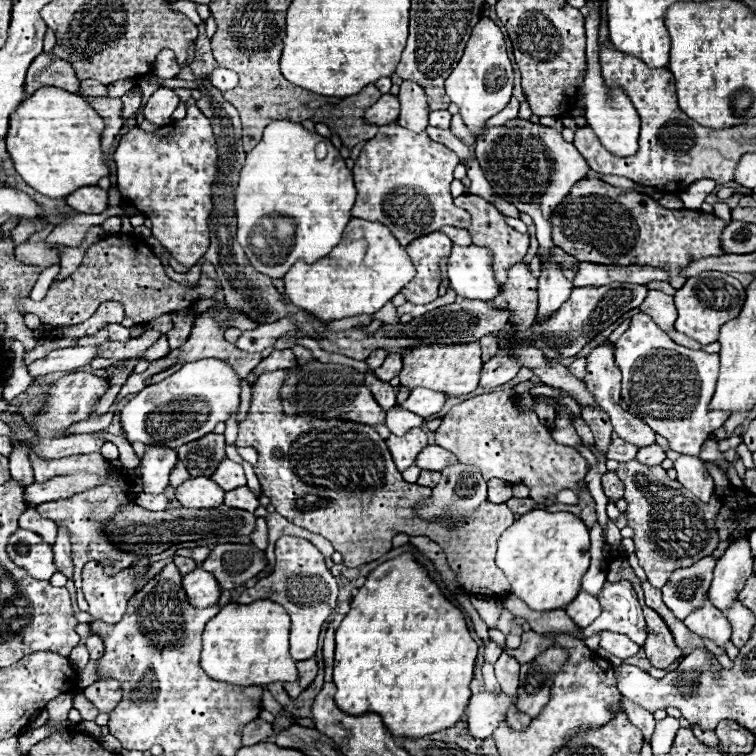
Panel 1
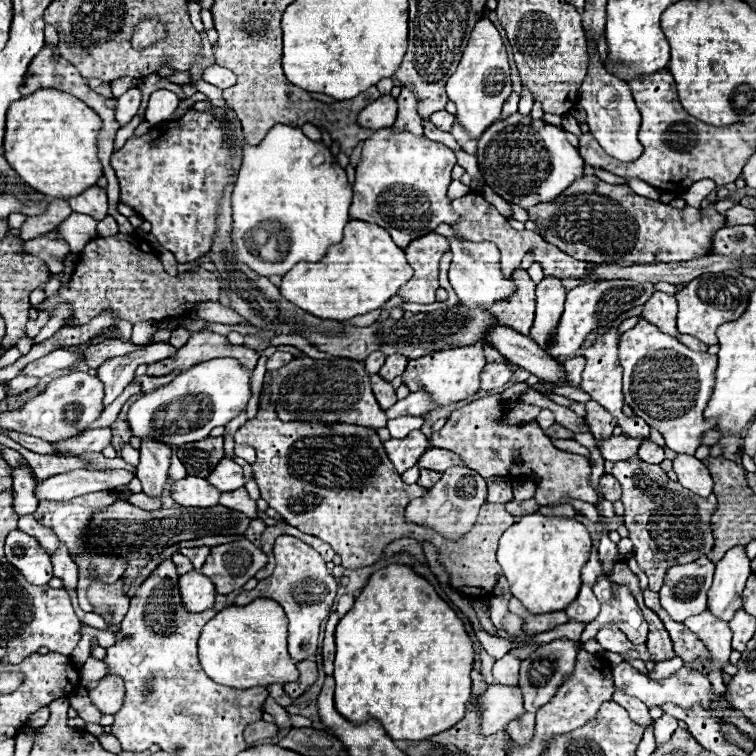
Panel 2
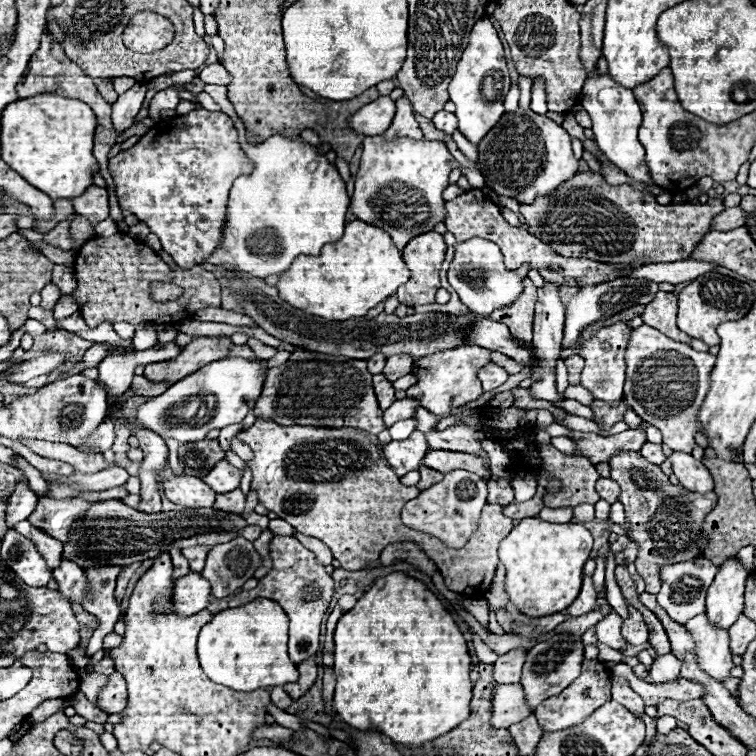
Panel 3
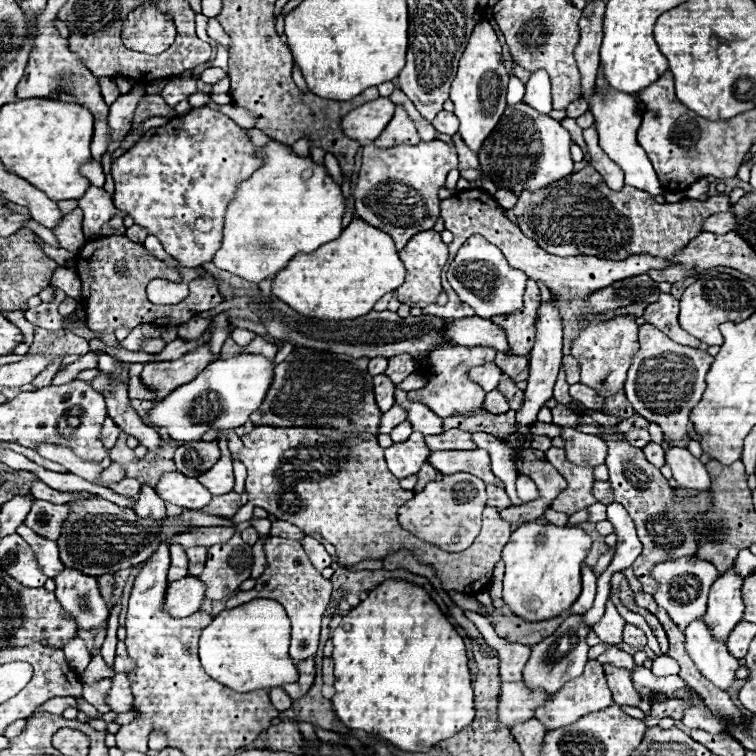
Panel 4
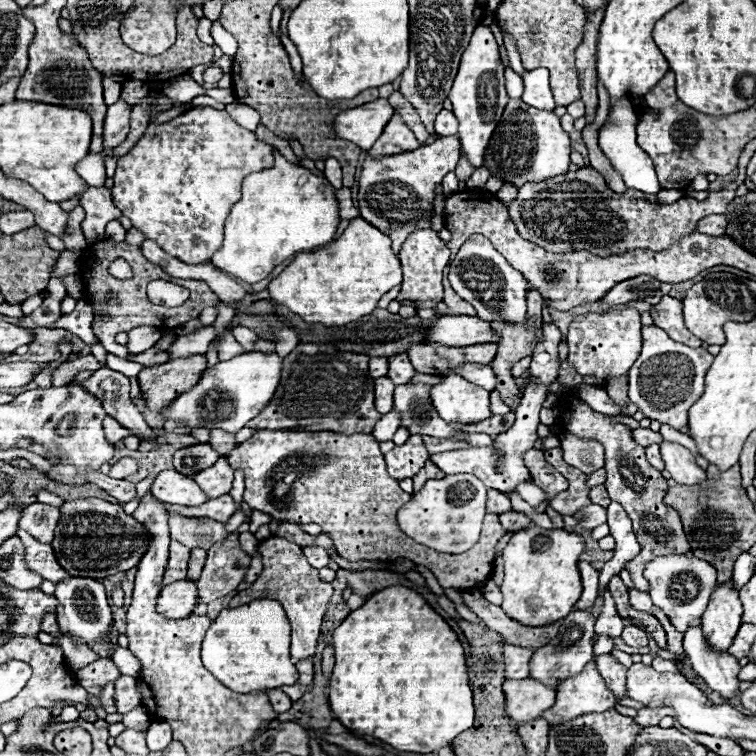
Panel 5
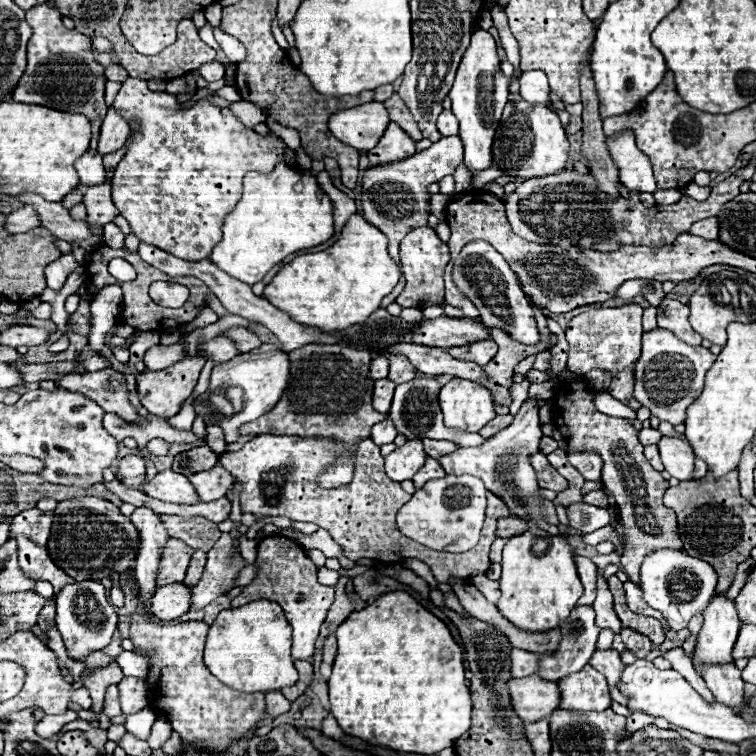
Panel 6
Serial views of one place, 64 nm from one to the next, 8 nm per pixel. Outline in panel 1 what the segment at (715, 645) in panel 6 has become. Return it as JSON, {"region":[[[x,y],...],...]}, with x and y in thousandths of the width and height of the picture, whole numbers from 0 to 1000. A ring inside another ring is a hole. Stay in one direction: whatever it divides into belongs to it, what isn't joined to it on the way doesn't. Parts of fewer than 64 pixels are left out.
{"region":[[[976,712],[974,717],[968,717],[968,722],[963,722],[958,735],[950,738],[937,791],[958,812],[963,802],[974,794],[987,765],[995,759],[995,743],[997,735],[992,730],[989,712]]]}

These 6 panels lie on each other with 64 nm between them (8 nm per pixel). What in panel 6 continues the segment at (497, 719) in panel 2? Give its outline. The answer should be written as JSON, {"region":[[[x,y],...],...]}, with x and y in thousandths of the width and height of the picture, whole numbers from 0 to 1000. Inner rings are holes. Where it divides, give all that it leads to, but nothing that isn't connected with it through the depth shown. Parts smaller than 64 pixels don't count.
{"region":[[[709,892],[698,897],[677,897],[672,902],[677,937],[683,939],[683,947],[693,955],[712,955],[722,947],[728,947],[738,929],[741,929],[741,913],[735,902],[720,902]]]}

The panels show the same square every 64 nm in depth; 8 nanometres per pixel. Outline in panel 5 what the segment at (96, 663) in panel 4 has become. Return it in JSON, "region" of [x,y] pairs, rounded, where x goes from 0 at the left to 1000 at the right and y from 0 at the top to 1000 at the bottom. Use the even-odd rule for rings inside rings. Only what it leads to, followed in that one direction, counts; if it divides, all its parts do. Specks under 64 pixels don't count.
{"region":[[[130,870],[127,876],[122,876],[114,884],[101,889],[106,907],[111,907],[119,918],[130,918],[135,913],[132,907],[138,907],[140,902],[151,902],[156,894],[159,894],[159,889],[146,870]]]}

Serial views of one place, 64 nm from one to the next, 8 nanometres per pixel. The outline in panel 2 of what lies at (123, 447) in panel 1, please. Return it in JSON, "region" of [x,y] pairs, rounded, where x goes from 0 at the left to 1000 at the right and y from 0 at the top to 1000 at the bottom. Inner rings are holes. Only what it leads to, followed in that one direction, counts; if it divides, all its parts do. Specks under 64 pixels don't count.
{"region":[[[165,587],[160,594],[160,606],[168,614],[180,618],[185,608],[185,597],[177,594],[172,587]]]}

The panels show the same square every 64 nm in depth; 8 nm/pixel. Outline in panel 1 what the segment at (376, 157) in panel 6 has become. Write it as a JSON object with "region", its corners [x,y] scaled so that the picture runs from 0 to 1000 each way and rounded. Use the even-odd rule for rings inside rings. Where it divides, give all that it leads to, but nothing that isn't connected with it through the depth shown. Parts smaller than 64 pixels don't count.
{"region":[[[532,108],[529,114],[529,156],[526,164],[545,172],[545,175],[558,175],[566,167],[566,130],[561,124],[561,116],[550,108]]]}

